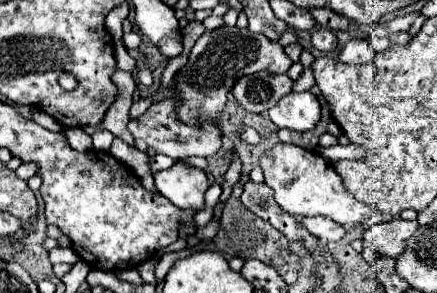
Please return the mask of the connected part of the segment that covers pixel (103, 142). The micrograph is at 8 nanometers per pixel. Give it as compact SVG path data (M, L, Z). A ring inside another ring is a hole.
M100 128L92 136L94 150L107 152L109 151L114 136L108 130Z

